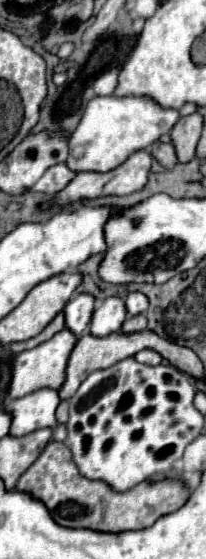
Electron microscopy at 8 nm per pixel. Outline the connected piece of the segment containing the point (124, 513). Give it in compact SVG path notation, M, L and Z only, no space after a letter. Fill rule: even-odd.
M50 441L42 455L28 467L28 471L18 481L18 491L28 491L40 501L46 503L56 523L64 527L82 527L92 531L106 531L106 533L122 533L122 531L138 531L146 529L156 523L158 517L176 511L188 501L188 485L180 479L158 479L146 483L138 483L130 491L114 491L108 483L90 481L78 473L70 449L66 443ZM104 515L104 523L102 523Z

